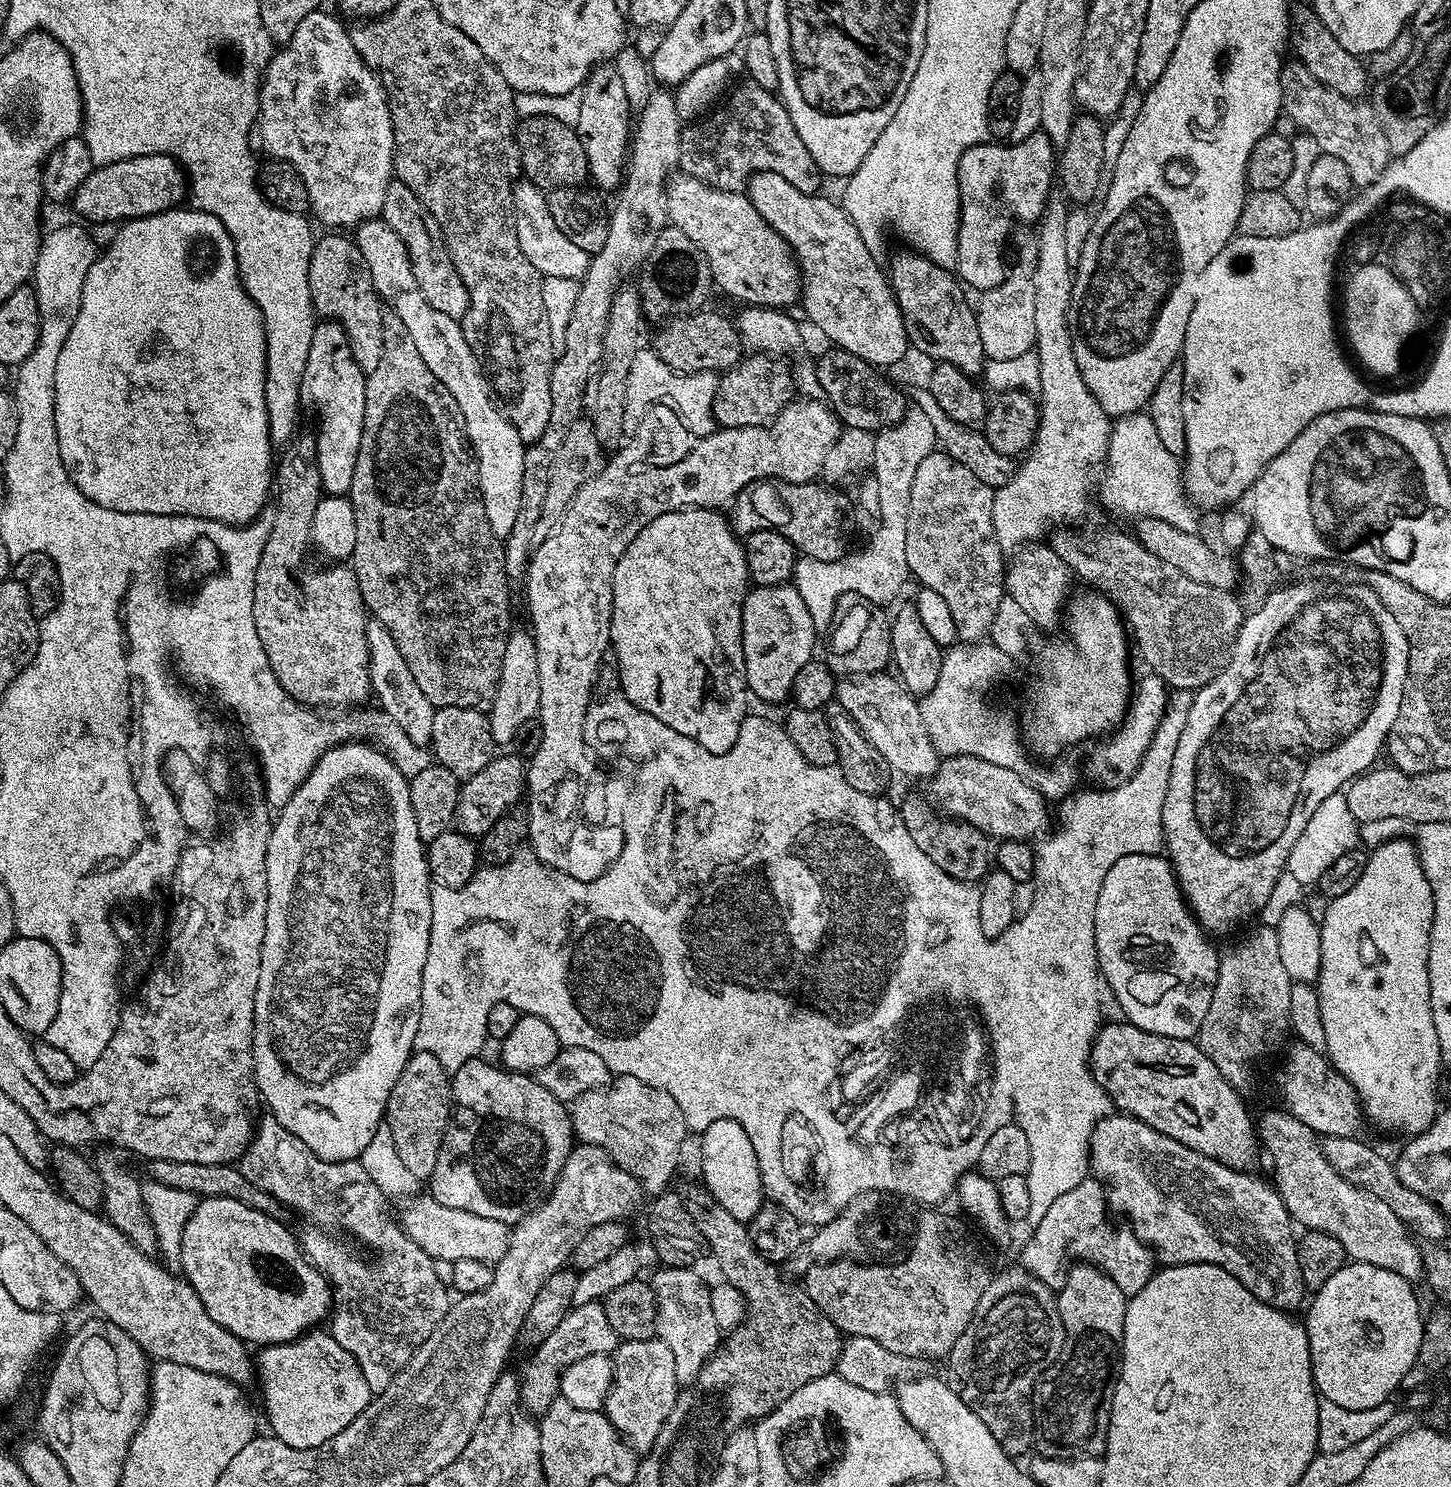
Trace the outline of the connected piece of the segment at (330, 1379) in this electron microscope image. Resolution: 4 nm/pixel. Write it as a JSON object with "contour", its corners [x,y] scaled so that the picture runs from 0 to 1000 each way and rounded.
{"contour":[[[223,894],[211,896],[196,904],[180,906],[179,912],[178,909],[175,915],[187,965],[203,974],[218,974],[238,962],[258,938],[244,911],[236,908],[225,895],[221,895]]]}

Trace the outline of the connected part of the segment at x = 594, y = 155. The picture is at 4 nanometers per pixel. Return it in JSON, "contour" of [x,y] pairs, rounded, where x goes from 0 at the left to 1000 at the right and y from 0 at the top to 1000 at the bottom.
{"contour":[[[414,42],[405,49],[399,63],[398,82],[396,85],[404,103],[406,119],[415,126],[425,127],[429,122],[434,97],[434,81],[433,83],[432,80],[436,72],[431,66],[431,58],[421,42]]]}

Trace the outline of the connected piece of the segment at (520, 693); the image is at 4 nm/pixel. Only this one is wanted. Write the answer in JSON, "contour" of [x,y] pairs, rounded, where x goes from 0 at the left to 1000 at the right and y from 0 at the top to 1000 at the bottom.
{"contour":[[[354,424],[350,426],[349,440],[346,440],[346,451],[345,458],[342,462],[342,467],[338,471],[339,477],[336,479],[340,496],[343,501],[352,501],[358,489],[364,484],[370,484],[372,478],[372,462],[371,461],[371,440],[369,439],[369,430],[366,424],[358,425]]]}

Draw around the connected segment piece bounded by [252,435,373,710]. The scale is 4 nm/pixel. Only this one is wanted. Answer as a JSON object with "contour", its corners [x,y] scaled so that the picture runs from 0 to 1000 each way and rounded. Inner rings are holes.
{"contour":[[[212,293],[207,293],[200,299],[195,302],[196,307],[194,309],[192,307],[189,315],[190,345],[186,347],[183,367],[179,371],[178,383],[175,386],[175,424],[178,424],[178,432],[181,432],[188,453],[204,471],[216,477],[220,477],[220,473],[224,473],[226,476],[240,476],[242,473],[248,473],[253,468],[257,467],[256,459],[254,455],[252,432],[255,414],[251,408],[247,389],[239,379],[229,378],[223,381],[226,382],[214,382],[212,380],[215,349],[222,333],[221,319],[216,309],[218,297]]]}

